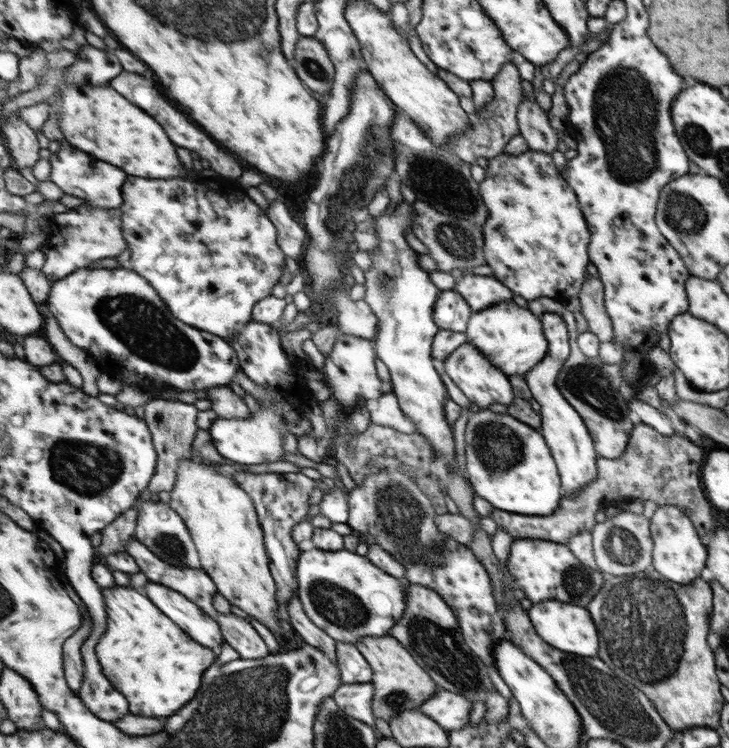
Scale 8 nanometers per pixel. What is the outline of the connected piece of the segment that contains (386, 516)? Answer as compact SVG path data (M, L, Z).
M382 469L364 476L362 483L346 494L346 524L354 534L371 535L375 544L397 560L405 570L403 579L406 582L427 587L448 603L472 653L495 670L492 646L506 638L507 628L493 598L488 572L467 545L447 536L421 538L425 522L438 516L432 499L420 489L421 486L419 480L413 481L396 469Z

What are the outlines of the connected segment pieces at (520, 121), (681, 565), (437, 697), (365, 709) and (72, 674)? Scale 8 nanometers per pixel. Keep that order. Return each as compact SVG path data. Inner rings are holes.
M525 97L523 102L519 103L515 118L518 134L522 136L528 149L549 153L557 148L557 136L549 126L545 112L533 99Z
M676 506L657 507L648 520L652 540L651 568L670 582L685 585L692 582L705 566L705 547L695 534L692 521Z
M439 687L435 693L421 704L425 716L436 722L444 731L459 730L469 723L471 702L459 694L451 693Z
M369 683L340 684L330 698L347 716L373 726L371 702L373 686Z
M83 620L81 629L77 630L77 634L73 634L64 644L64 669L66 678L68 679L68 685L71 687L71 690L77 695L81 692L81 688L83 688L83 679L85 678L82 646L86 638L91 635L91 632L92 630L89 626L89 622Z

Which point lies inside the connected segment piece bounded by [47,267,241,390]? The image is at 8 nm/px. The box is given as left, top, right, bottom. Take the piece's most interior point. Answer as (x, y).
(108, 312)

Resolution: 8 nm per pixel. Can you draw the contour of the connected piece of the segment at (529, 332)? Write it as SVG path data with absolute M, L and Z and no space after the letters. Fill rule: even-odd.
M512 300L473 311L464 333L467 343L475 346L499 371L508 376L526 376L546 356L549 349L540 317L531 314L527 308L519 308Z

